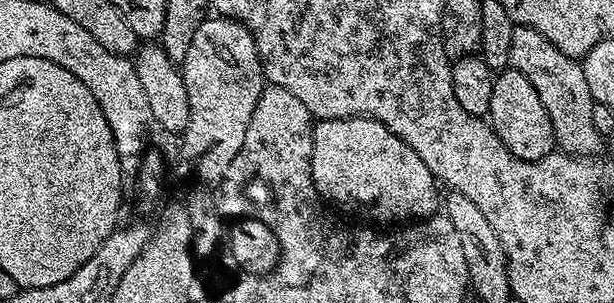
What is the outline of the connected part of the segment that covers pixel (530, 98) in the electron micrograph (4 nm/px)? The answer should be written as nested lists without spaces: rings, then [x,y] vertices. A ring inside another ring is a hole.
[[[508,69],[496,74],[487,115],[497,137],[501,137],[505,149],[509,149],[513,157],[521,157],[521,161],[537,161],[556,150],[553,121],[549,121],[549,113],[545,113],[537,89],[533,89],[529,77],[521,72]]]

